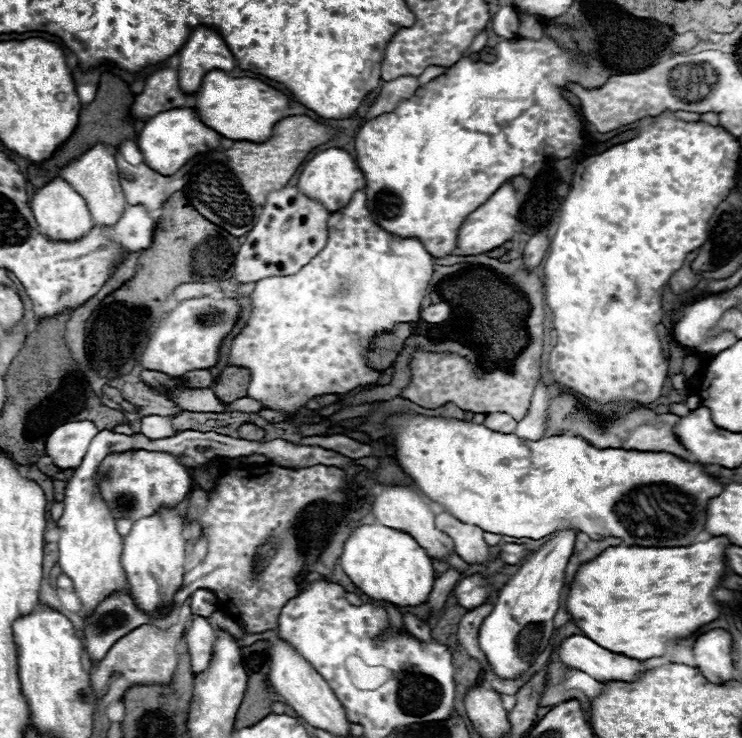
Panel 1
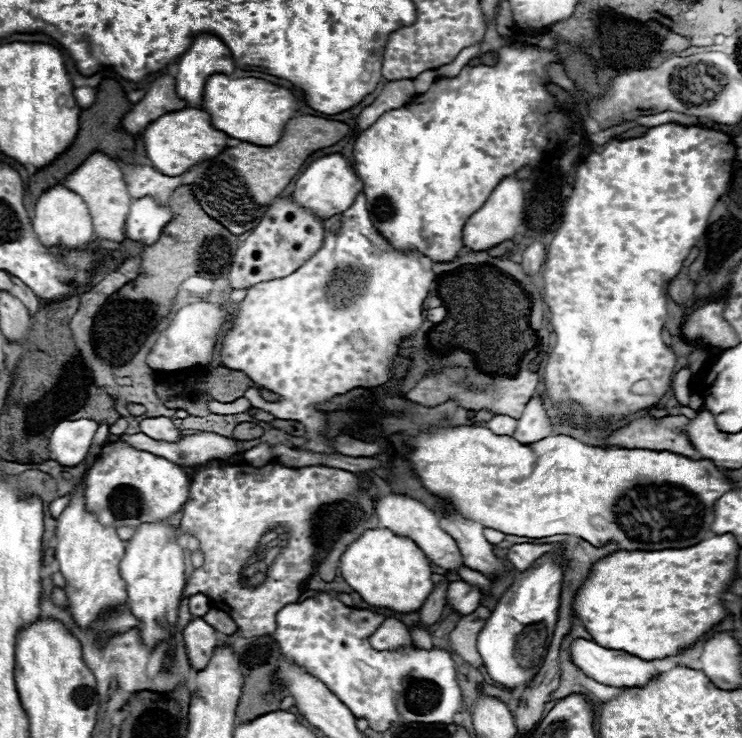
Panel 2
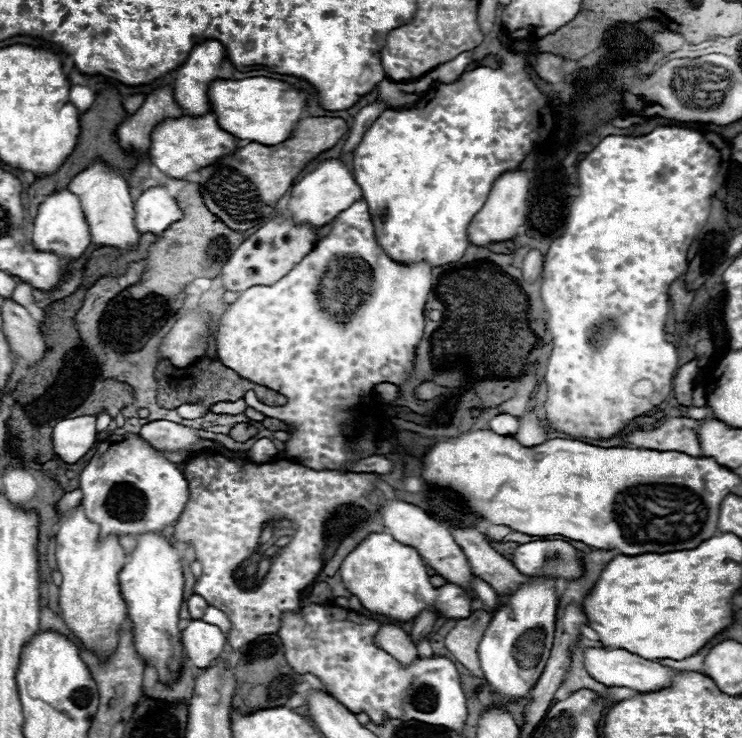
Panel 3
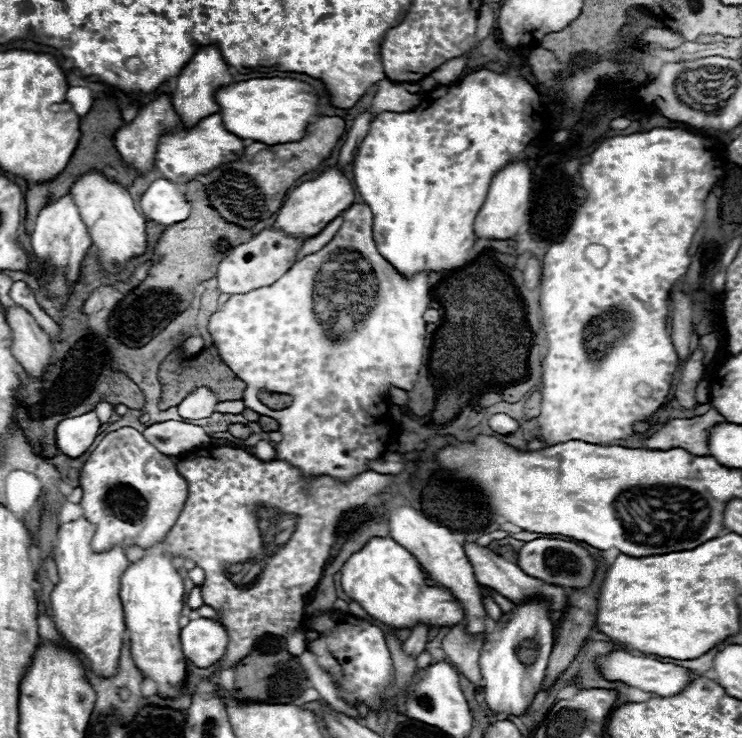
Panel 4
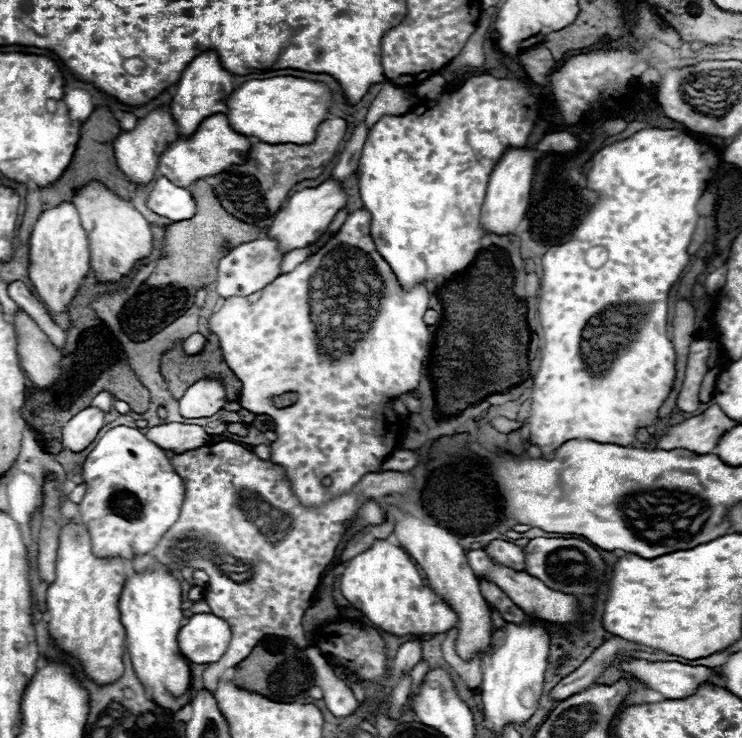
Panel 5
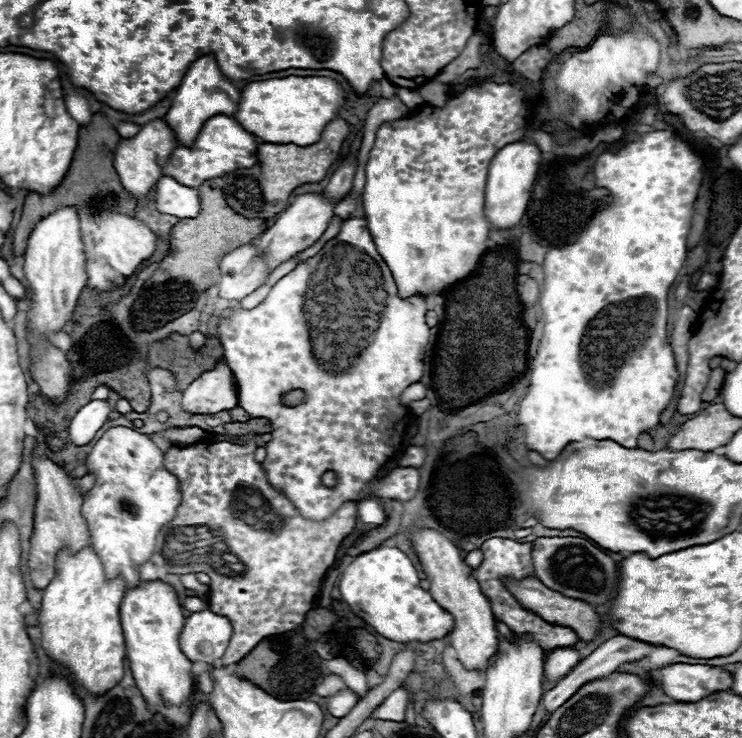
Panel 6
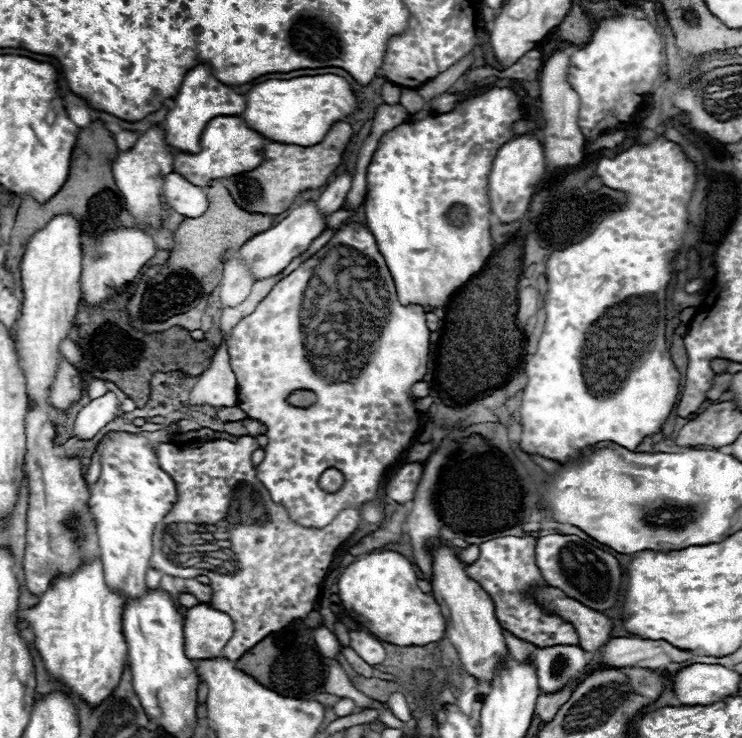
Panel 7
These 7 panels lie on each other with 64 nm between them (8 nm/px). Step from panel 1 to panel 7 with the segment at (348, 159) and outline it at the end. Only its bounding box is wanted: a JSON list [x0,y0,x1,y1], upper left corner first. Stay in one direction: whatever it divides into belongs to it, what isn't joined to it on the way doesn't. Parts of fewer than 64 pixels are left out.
[240,200,326,280]

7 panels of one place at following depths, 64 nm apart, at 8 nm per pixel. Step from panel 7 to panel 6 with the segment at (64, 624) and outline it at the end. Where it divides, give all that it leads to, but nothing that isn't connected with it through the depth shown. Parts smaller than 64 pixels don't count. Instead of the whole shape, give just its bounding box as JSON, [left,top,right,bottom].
[40,546,126,694]

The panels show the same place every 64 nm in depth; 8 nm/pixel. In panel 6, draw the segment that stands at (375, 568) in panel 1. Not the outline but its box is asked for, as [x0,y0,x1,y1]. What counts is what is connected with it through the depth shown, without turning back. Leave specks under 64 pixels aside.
[340,544,454,642]

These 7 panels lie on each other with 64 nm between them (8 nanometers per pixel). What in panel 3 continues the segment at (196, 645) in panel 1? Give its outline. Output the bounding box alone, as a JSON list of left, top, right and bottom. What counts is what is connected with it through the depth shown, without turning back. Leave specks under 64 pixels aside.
[182,620,226,668]

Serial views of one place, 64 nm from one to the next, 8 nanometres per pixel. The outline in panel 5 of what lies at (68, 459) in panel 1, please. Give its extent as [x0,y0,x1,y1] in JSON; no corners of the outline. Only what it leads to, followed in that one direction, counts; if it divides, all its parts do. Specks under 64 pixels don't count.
[62,408,104,452]

